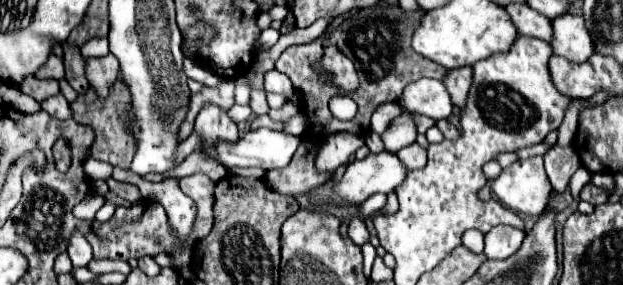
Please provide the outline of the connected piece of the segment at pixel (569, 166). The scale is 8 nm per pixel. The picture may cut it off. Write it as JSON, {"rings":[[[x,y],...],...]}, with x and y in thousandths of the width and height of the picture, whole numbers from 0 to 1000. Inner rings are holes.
{"rings":[[[892,505],[881,523],[881,530],[875,537],[872,551],[876,611],[884,642],[888,670],[892,674],[891,681],[904,677],[912,660],[913,628],[933,582],[933,561],[928,540],[918,509],[904,526]],[[918,530],[921,530],[920,565],[905,568],[905,561],[912,561],[910,554],[904,554],[905,533],[917,540]]]}

